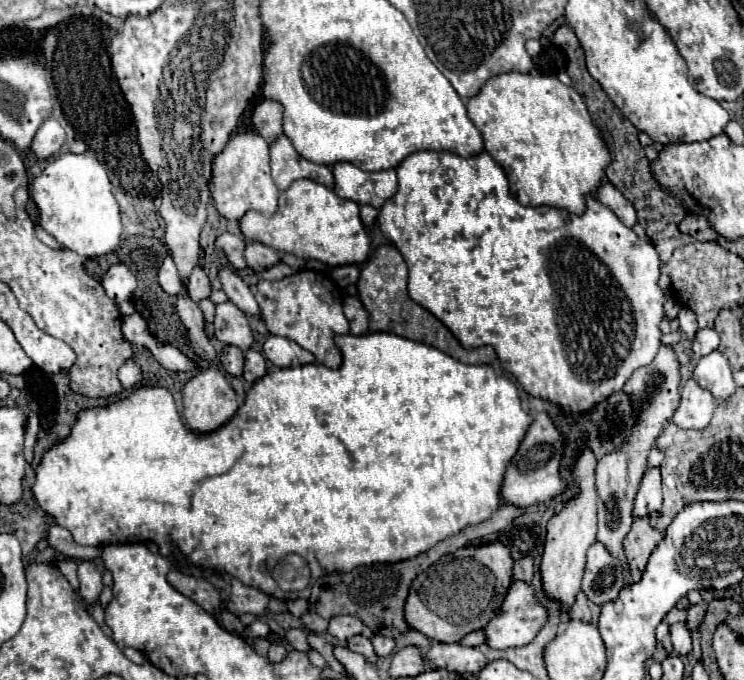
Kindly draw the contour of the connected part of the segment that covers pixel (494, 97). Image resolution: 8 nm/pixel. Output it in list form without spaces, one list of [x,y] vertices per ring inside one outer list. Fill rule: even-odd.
[[[504,73],[490,79],[476,97],[468,101],[468,117],[484,139],[484,151],[504,169],[512,197],[522,205],[548,205],[582,215],[586,197],[594,195],[610,165],[610,151],[592,123],[584,99],[574,87],[566,87],[554,75]]]

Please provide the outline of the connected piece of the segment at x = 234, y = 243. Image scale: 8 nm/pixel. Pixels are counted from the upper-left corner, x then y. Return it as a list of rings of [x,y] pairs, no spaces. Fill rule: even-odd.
[[[222,233],[216,239],[216,249],[220,249],[220,251],[226,253],[228,263],[234,269],[246,269],[244,247],[246,247],[246,241],[240,239],[240,237],[236,237],[236,235],[232,235],[232,233]]]

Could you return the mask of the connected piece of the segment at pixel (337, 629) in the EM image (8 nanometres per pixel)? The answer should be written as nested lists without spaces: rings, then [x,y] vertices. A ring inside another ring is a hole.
[[[338,615],[330,619],[328,633],[334,635],[340,643],[346,643],[350,637],[358,635],[364,629],[364,623],[352,615]]]

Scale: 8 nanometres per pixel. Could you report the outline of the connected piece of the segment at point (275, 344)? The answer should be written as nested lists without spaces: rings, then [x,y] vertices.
[[[268,335],[268,339],[264,341],[264,357],[276,367],[300,367],[316,361],[310,351],[278,335]]]

